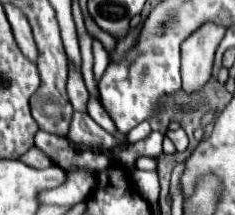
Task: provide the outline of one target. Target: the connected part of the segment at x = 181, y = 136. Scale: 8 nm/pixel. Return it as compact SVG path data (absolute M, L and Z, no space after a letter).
M177 129L177 131L167 131L167 137L175 143L177 151L185 151L187 149L187 133L183 129Z

